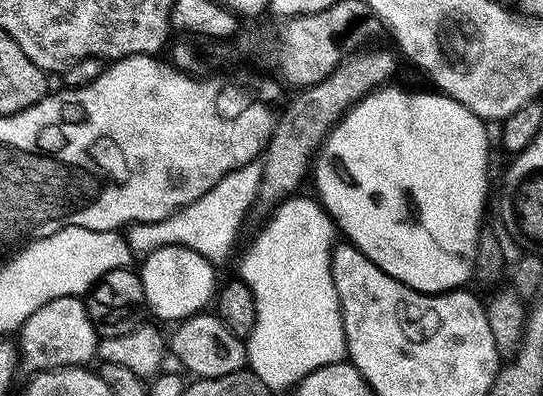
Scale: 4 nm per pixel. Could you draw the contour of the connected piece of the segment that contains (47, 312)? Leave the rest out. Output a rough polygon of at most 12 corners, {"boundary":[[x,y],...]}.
{"boundary":[[56,297],[22,323],[30,373],[81,367],[100,342],[85,298]]}

